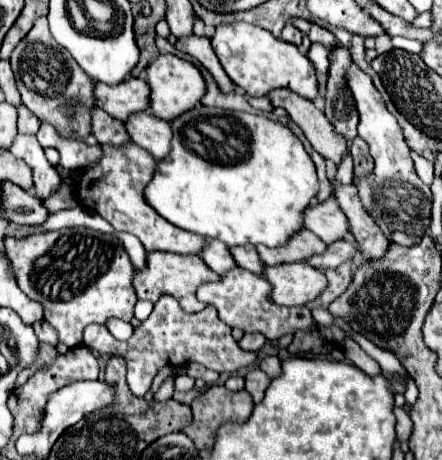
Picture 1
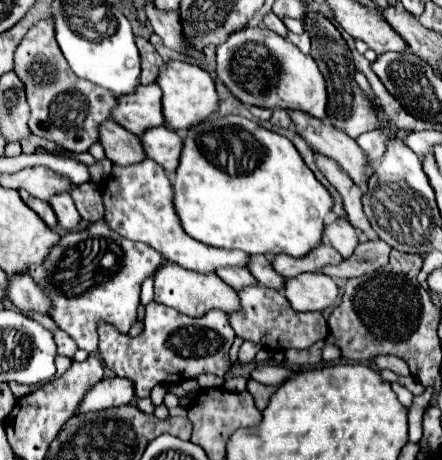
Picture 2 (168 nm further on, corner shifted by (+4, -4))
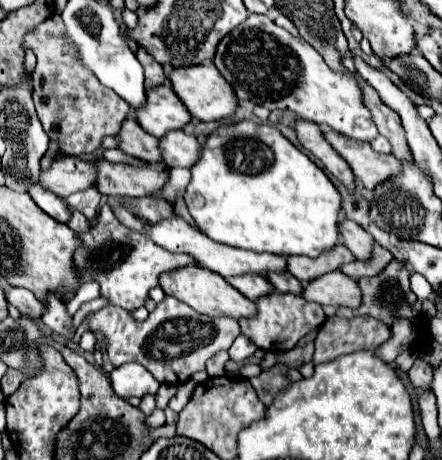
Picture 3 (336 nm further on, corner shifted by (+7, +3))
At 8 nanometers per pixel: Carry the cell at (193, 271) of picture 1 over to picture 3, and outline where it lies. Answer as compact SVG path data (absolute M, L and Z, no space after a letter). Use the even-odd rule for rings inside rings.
M188 265L188 267L180 267L174 271L162 273L160 275L160 287L164 289L166 295L180 299L182 303L190 305L192 309L196 309L204 315L212 315L212 317L228 315L234 319L256 315L256 303L254 301L246 299L240 291L236 291L230 283L226 283L226 279L220 277L218 273L212 273L200 265Z

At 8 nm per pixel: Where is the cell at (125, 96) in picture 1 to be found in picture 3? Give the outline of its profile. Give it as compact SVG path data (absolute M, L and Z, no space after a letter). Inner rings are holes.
M168 83L146 89L146 103L136 109L136 121L154 137L162 137L172 129L182 129L190 121L190 113L180 105Z

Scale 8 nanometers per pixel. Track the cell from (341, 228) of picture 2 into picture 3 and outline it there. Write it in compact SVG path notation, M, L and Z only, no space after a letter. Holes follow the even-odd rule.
M350 219L340 221L338 229L340 229L342 243L354 253L356 259L368 259L370 257L370 251L372 251L372 245L374 245L374 237L368 231L364 231L358 223L354 223Z

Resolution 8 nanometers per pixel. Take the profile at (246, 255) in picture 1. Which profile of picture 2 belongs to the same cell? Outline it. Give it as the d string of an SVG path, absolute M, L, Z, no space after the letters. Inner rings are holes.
M251 256L249 262L249 272L257 278L259 284L267 286L267 288L275 288L279 292L283 292L285 288L285 280L283 276L279 276L271 264L271 256Z

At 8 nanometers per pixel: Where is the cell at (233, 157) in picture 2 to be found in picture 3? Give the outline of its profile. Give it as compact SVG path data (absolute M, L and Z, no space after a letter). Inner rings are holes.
M242 119L238 123L228 123L228 125L220 125L218 129L214 129L202 143L200 149L200 157L198 161L190 167L192 171L192 179L186 187L184 199L186 199L186 207L192 215L192 219L196 221L196 227L208 235L212 241L230 245L230 247L240 247L240 249L250 249L250 251L258 251L258 253L276 253L276 255L306 255L306 257L318 257L320 253L332 249L332 245L338 243L338 209L340 209L340 193L336 191L336 187L332 185L332 181L326 177L326 173L312 163L300 149L296 149L274 125L256 125L250 119Z

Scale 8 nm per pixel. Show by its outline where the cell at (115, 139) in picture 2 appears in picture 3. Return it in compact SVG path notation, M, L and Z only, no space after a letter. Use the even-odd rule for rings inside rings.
M130 113L130 117L124 119L120 131L118 131L118 139L120 139L120 145L118 149L124 151L126 155L132 155L132 157L138 157L142 161L148 161L148 163L156 163L160 161L160 149L158 149L158 139L152 137L150 133L146 133L134 113Z

